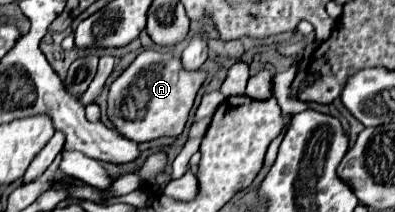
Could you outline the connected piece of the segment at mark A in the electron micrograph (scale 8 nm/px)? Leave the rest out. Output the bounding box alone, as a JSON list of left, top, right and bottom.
[107,49,207,143]

